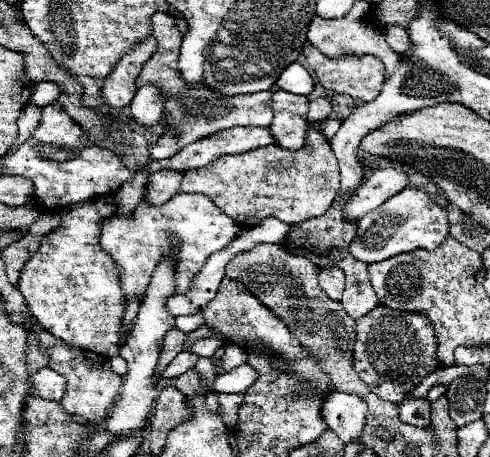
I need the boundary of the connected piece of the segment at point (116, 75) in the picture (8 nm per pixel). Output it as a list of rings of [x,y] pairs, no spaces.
[[[146,36],[140,44],[136,44],[126,56],[120,58],[120,62],[114,66],[110,76],[104,82],[102,96],[106,100],[106,106],[110,108],[124,108],[132,102],[136,94],[136,76],[140,74],[142,64],[154,54],[156,50],[156,38]]]

